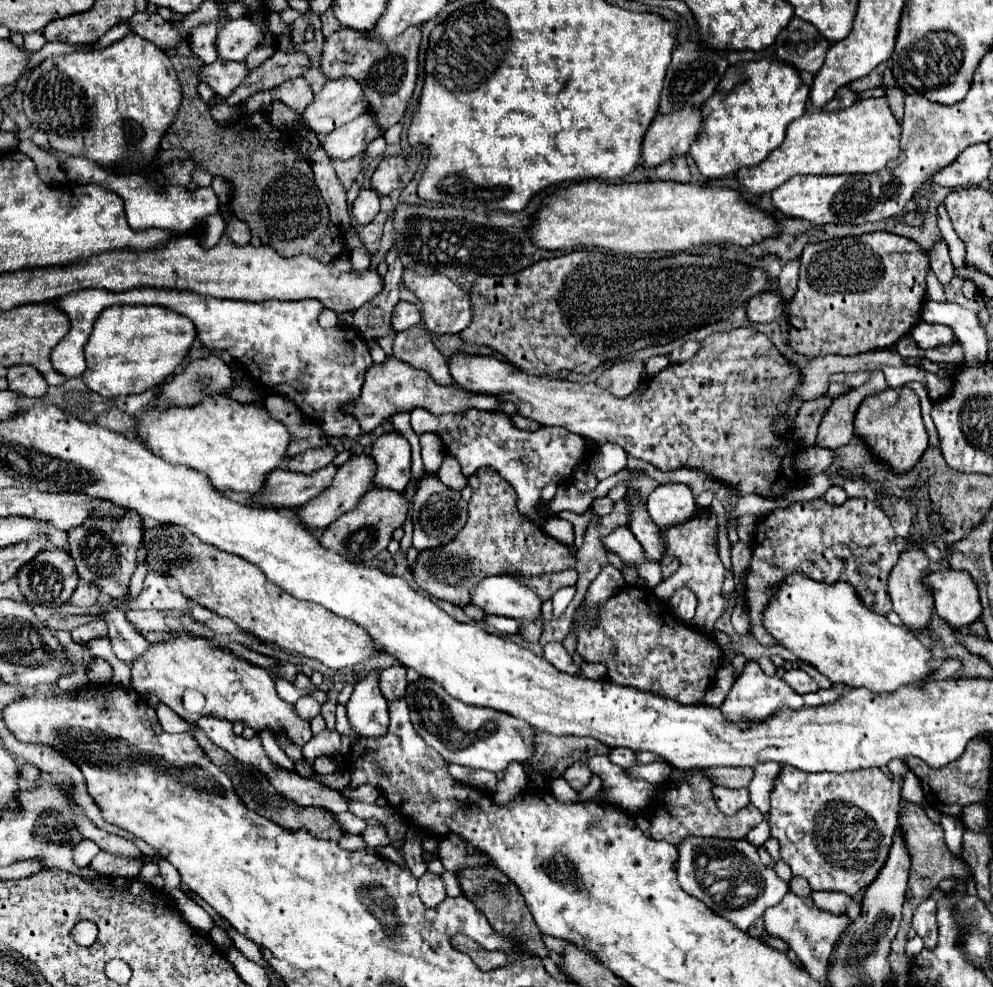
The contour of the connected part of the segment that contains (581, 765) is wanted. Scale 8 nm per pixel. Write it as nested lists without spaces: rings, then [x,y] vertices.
[[[575,762],[575,764],[571,764],[571,768],[565,770],[563,778],[569,782],[569,786],[573,790],[581,790],[589,782],[591,772],[589,772],[589,768],[587,768],[585,762]]]

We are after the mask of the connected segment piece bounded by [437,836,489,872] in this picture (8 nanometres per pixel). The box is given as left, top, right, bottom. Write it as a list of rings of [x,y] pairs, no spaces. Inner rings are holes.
[[[447,836],[443,842],[437,846],[437,856],[445,870],[457,872],[459,868],[475,868],[489,863],[489,858],[485,855],[485,860],[481,853],[467,854],[465,846],[457,836]]]

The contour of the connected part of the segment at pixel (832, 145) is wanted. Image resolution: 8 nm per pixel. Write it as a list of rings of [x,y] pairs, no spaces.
[[[885,96],[861,100],[853,104],[851,108],[847,108],[845,112],[817,110],[817,112],[801,116],[799,120],[795,120],[795,124],[789,124],[785,142],[779,148],[775,148],[771,156],[767,156],[767,160],[759,164],[759,168],[743,168],[737,180],[751,194],[761,196],[765,192],[773,192],[775,188],[779,188],[783,182],[787,182],[795,174],[873,174],[873,172],[881,172],[883,168],[887,168],[891,160],[899,158],[899,148],[901,148],[899,140],[901,140],[901,124],[893,116]]]

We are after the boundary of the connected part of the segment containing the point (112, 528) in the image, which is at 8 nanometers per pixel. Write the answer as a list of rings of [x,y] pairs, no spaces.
[[[127,508],[121,518],[89,516],[79,528],[69,532],[69,554],[75,560],[79,578],[93,582],[111,598],[125,598],[131,574],[135,572],[135,552],[141,544],[141,518],[135,510]]]

